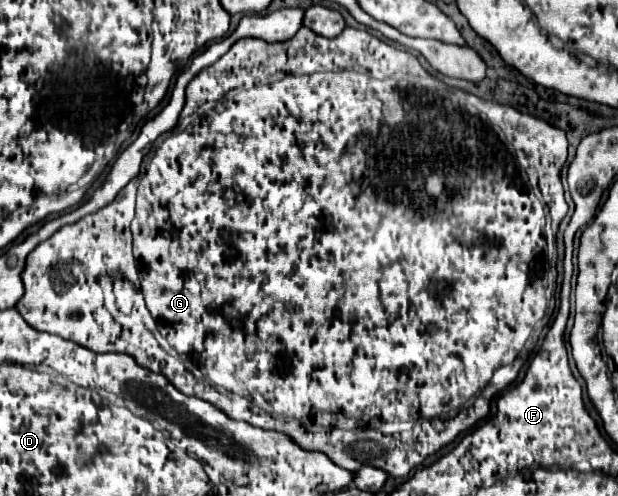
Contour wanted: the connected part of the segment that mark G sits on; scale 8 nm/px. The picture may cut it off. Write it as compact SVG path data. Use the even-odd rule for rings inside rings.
M348 26L342 30L342 34L338 34L338 38L324 38L308 28L300 28L298 34L286 42L268 44L258 38L238 40L216 64L204 68L188 84L180 119L188 116L196 118L182 132L176 128L160 142L144 178L140 180L138 176L126 188L122 188L114 202L96 212L98 218L90 214L92 218L82 218L76 224L68 224L30 252L22 274L26 292L16 304L16 310L22 314L22 318L38 332L56 334L94 352L126 352L134 356L142 368L154 370L158 374L165 370L167 379L178 390L182 390L182 394L202 398L212 406L218 406L218 410L224 414L230 414L230 418L250 422L252 426L262 426L264 430L290 434L290 438L294 438L298 446L304 446L304 450L324 452L336 466L350 472L360 470L362 466L374 466L384 470L388 476L404 478L416 466L420 466L426 456L438 452L460 432L486 418L492 396L502 392L518 374L500 370L516 360L524 342L528 340L526 334L532 334L532 328L544 317L547 309L544 274L552 264L546 261L546 248L556 246L556 237L544 235L544 227L548 222L546 217L549 216L549 210L554 230L559 229L568 211L560 182L560 170L566 162L566 134L546 120L522 114L507 104L487 101L450 88L438 78L430 76L410 52L396 51L394 46L378 40L365 29ZM134 202L138 212L136 216ZM464 228L476 228L480 234L480 244L492 238L498 240L498 248L492 248L492 252L474 252L470 240L466 240ZM132 238L134 258L138 262L142 280L140 290L150 312L144 310L144 314L128 314L132 318L128 318L130 328L126 328L124 324L116 322L116 318L104 306L104 290L108 286L108 278L120 274L122 262L130 258ZM150 313L156 323L150 323Z

